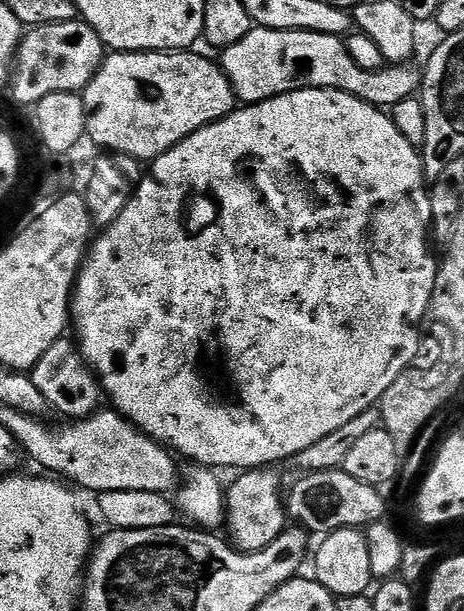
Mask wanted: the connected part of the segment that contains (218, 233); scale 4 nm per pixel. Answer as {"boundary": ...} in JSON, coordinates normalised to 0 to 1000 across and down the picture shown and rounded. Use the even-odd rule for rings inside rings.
{"boundary":[[[649,144],[621,154],[603,154],[558,170],[515,175],[481,196],[468,196],[463,203],[450,203],[405,219],[405,226],[397,226],[379,239],[371,239],[371,245],[362,245],[351,255],[338,255],[328,264],[319,275],[319,286],[297,301],[293,319],[276,331],[276,337],[267,337],[267,344],[259,344],[259,357],[250,357],[250,363],[218,375],[207,391],[192,401],[185,424],[179,426],[177,439],[168,444],[168,458],[159,465],[159,483],[151,499],[155,543],[162,543],[157,548],[164,552],[168,570],[209,617],[226,653],[246,660],[239,661],[244,673],[272,682],[315,714],[364,733],[369,741],[386,748],[403,746],[420,761],[455,769],[481,769],[478,766],[554,769],[575,763],[599,763],[591,759],[603,758],[606,753],[631,755],[634,746],[647,743],[647,736],[664,736],[664,730],[681,730],[690,717],[718,710],[731,697],[744,697],[754,686],[767,684],[767,678],[784,678],[784,671],[808,666],[836,638],[836,632],[845,632],[845,625],[853,625],[853,619],[862,619],[862,612],[899,591],[892,588],[901,583],[901,530],[905,537],[916,525],[931,475],[940,468],[946,434],[946,427],[935,426],[933,409],[927,408],[922,375],[929,368],[931,331],[909,270],[907,247],[892,242],[888,232],[879,232],[879,226],[862,219],[862,213],[853,213],[849,195],[838,187],[759,154],[713,144]],[[444,489],[453,489],[453,511],[461,517],[483,516],[487,502],[513,504],[513,543],[433,543],[427,538],[444,530]]]}

